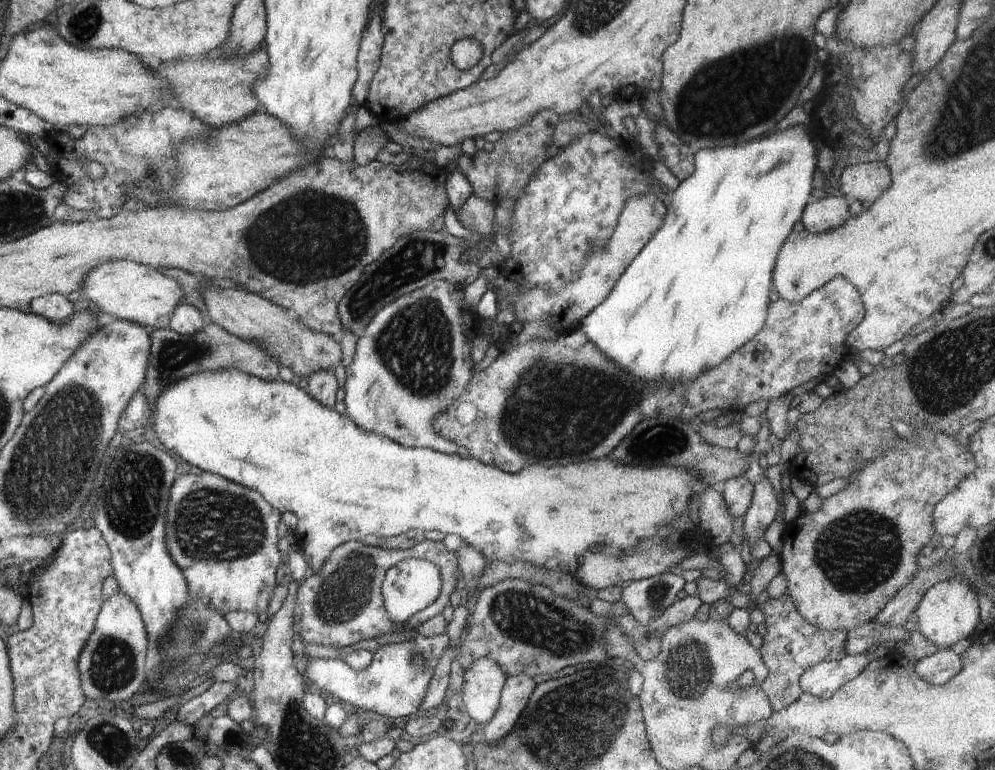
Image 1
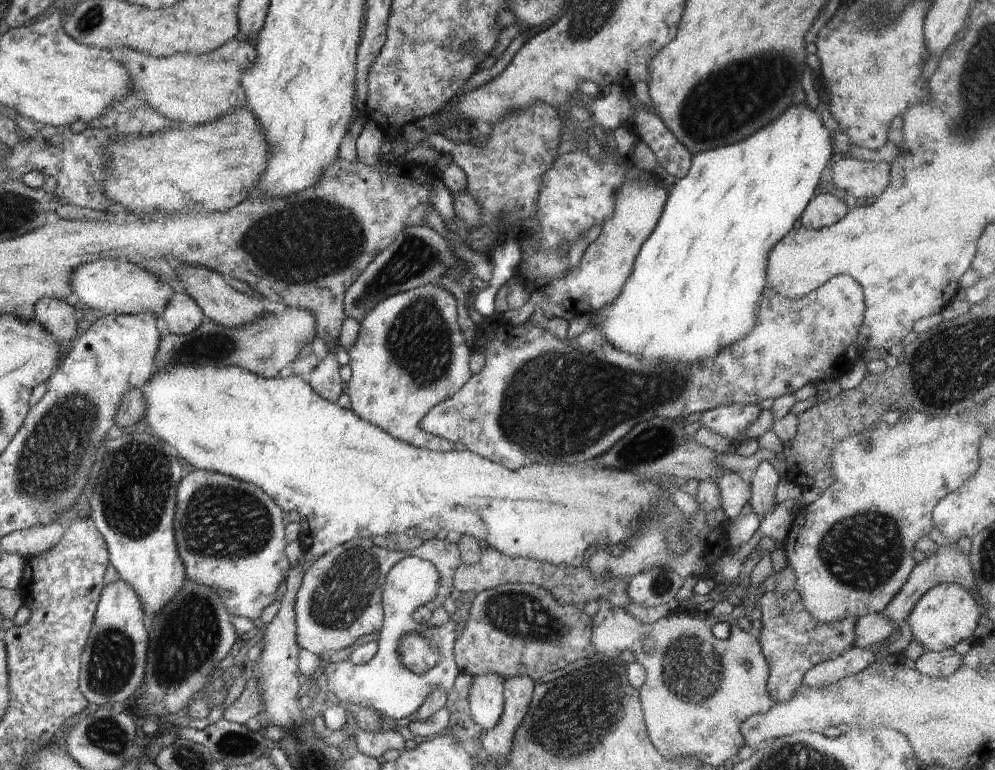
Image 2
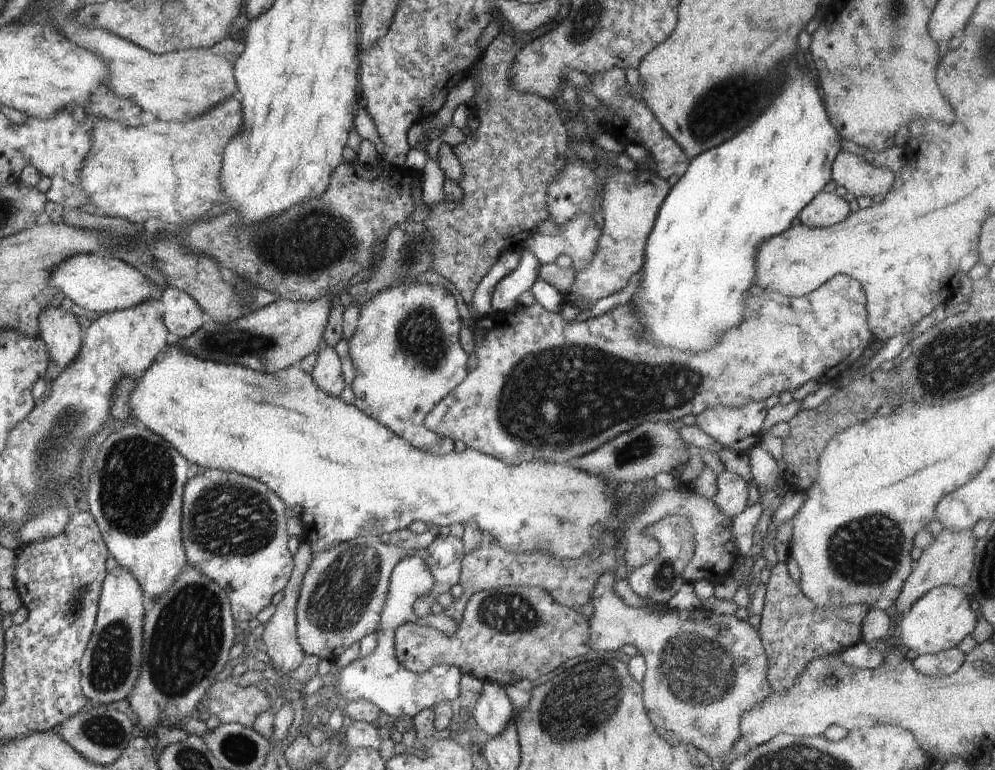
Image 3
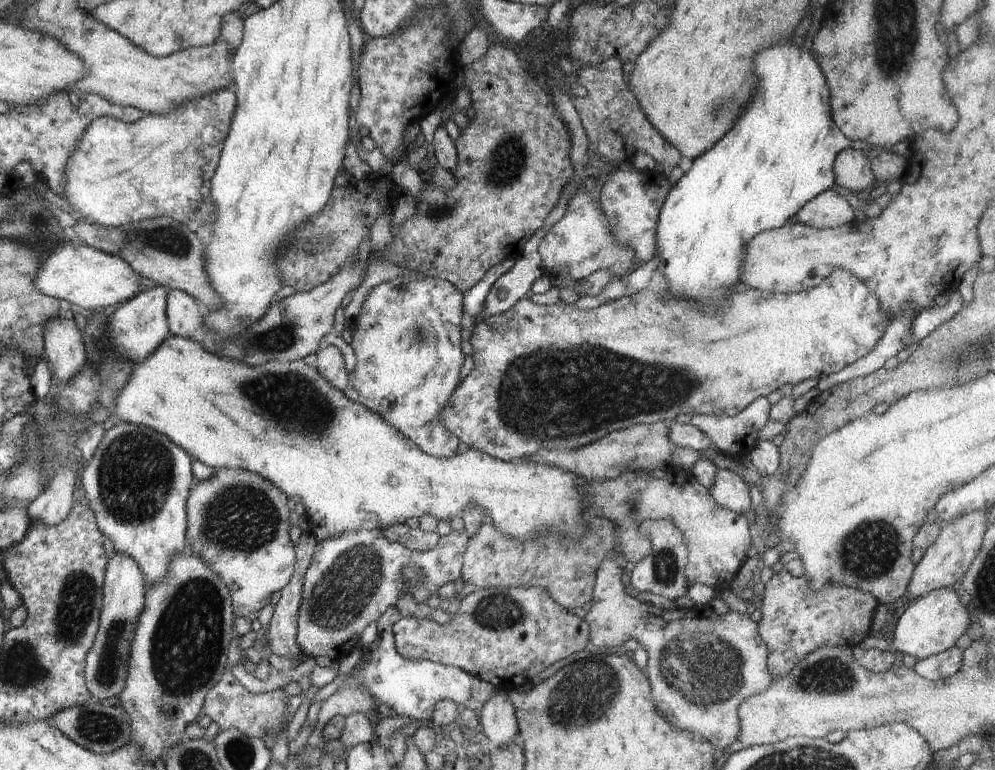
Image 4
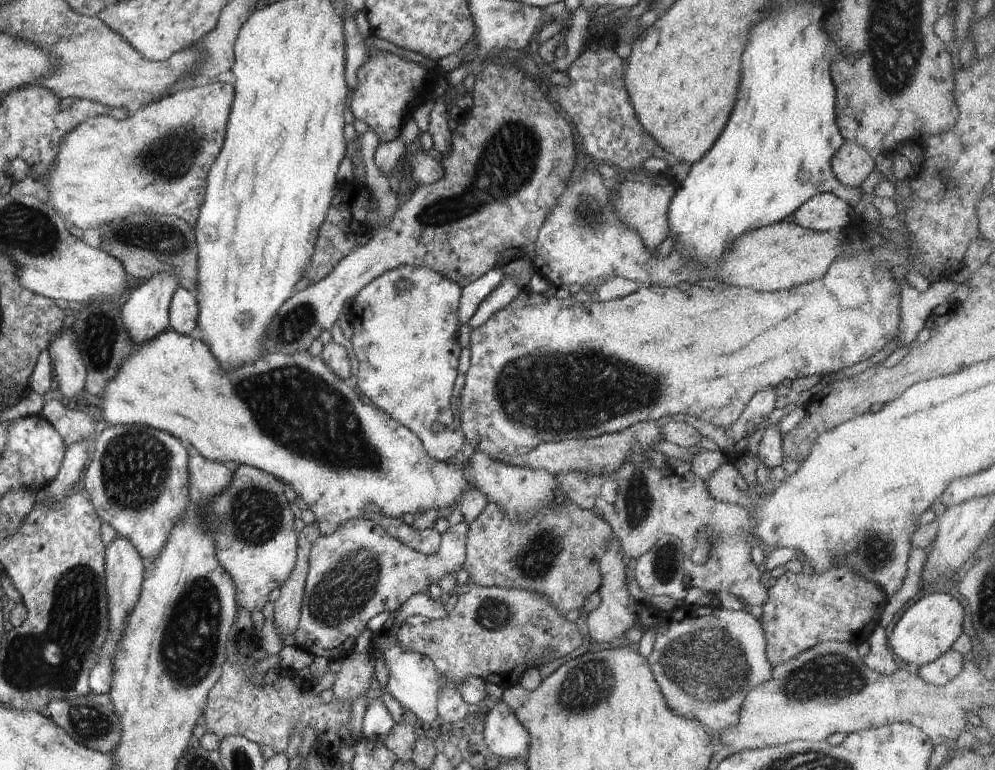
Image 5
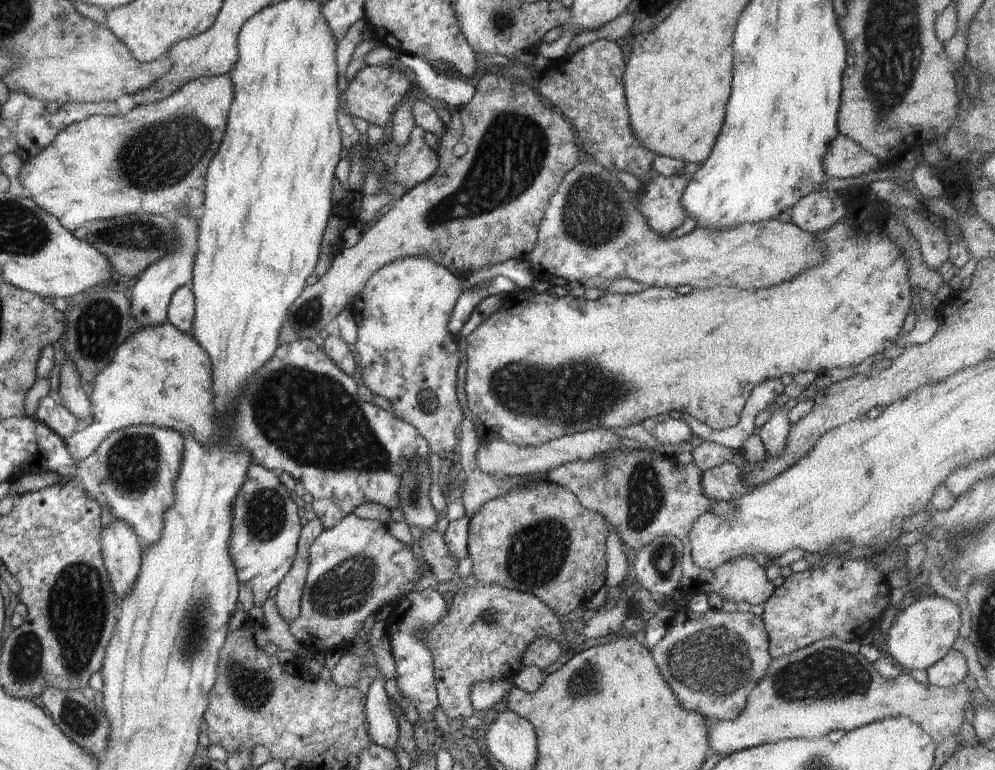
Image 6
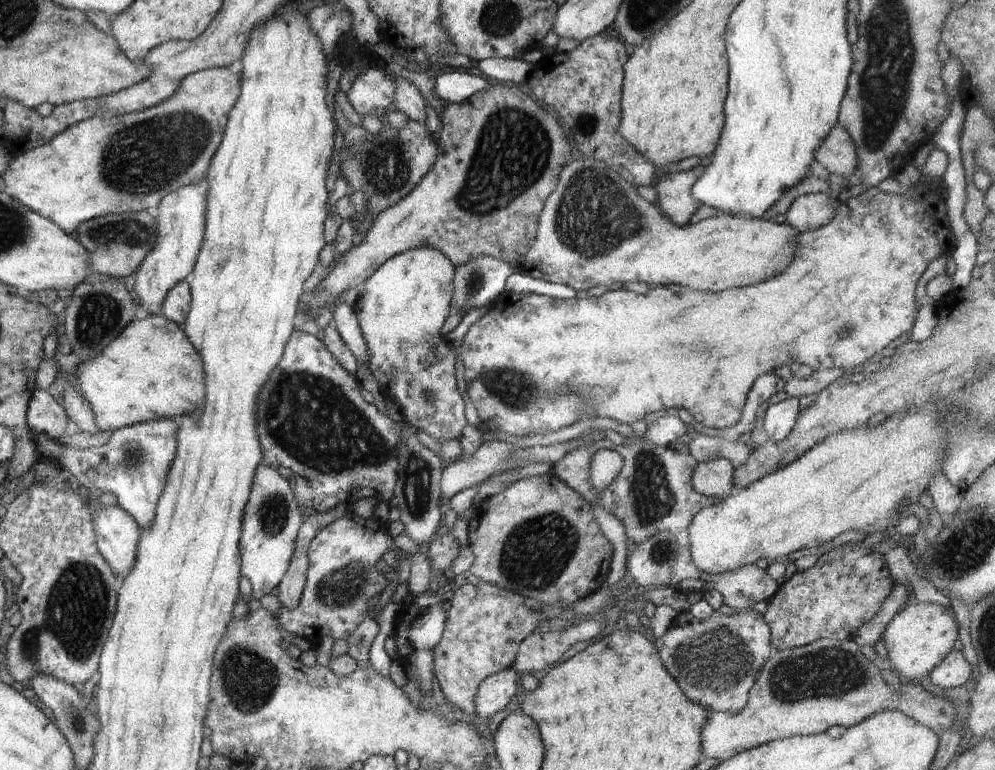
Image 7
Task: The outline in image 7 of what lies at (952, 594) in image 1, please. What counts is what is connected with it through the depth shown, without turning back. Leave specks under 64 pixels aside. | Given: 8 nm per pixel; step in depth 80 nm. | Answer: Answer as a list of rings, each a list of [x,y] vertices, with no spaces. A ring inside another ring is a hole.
[[[918,603],[906,605],[901,608],[896,616],[886,625],[882,639],[884,639],[888,650],[885,664],[896,671],[902,680],[910,682],[919,682],[920,677],[928,674],[933,668],[946,658],[946,655],[952,651],[954,642],[958,639],[959,626],[955,620],[954,612],[938,603]]]

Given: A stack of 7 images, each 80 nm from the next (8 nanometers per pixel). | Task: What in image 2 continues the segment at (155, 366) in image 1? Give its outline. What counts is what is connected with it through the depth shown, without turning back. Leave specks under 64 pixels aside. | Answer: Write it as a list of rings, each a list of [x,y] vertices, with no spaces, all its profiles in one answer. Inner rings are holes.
[[[286,306],[283,312],[266,312],[256,322],[240,328],[225,328],[206,319],[190,335],[176,335],[164,330],[156,352],[156,369],[170,368],[172,364],[216,367],[237,365],[263,378],[274,379],[285,366],[310,351],[316,337],[316,324],[318,320],[310,310]]]

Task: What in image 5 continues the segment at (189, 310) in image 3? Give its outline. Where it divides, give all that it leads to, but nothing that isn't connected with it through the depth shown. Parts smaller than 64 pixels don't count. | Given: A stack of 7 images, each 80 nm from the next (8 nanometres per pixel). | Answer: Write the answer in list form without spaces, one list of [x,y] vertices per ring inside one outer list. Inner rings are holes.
[[[178,287],[169,307],[169,327],[183,336],[189,336],[197,327],[198,312],[195,294]]]

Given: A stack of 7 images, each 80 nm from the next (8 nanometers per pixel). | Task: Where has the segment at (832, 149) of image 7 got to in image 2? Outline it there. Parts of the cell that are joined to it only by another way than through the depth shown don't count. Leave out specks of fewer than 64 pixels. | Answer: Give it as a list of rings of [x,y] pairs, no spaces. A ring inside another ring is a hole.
[[[842,155],[833,160],[828,177],[837,189],[853,197],[874,198],[890,185],[891,166],[884,162],[860,161]]]

